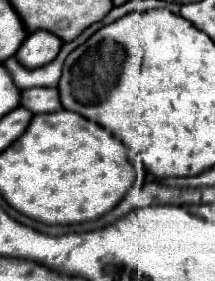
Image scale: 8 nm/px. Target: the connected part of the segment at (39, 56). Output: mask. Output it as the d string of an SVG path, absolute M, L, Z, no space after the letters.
M34 31L16 51L16 59L20 59L20 63L24 63L26 67L42 67L58 55L60 45L62 41L56 35L48 31Z

